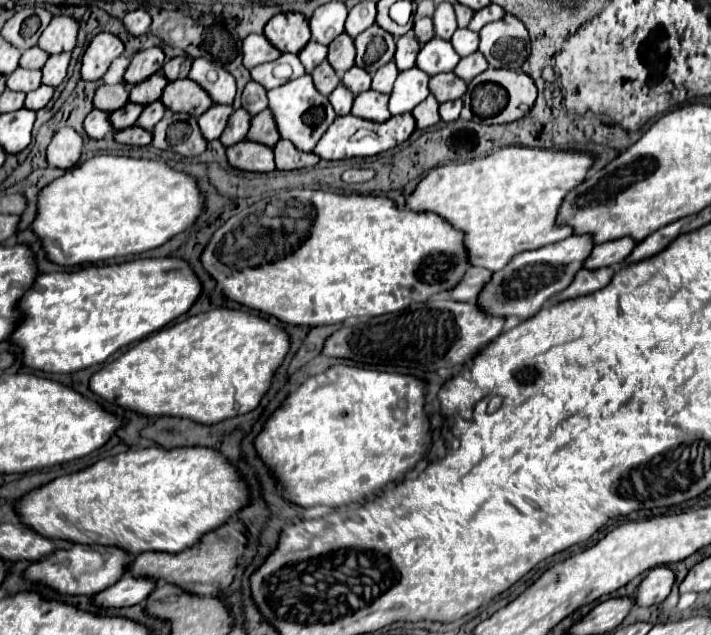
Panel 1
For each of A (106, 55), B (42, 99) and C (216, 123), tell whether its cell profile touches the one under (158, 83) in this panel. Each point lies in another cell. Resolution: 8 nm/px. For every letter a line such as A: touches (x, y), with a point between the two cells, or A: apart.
A: apart
B: apart
C: apart

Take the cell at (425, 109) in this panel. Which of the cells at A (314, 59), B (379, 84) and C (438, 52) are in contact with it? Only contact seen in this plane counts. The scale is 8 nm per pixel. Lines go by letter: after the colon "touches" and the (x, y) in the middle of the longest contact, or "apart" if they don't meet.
A: apart
B: apart
C: apart

